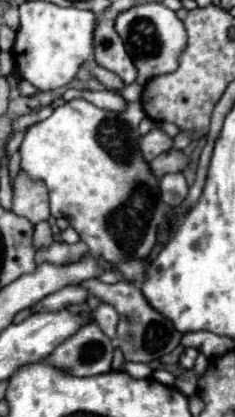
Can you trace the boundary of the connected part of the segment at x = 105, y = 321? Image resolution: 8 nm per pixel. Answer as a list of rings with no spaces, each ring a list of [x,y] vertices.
[[[107,303],[99,305],[99,307],[93,311],[93,319],[95,319],[95,323],[99,325],[99,329],[101,329],[109,339],[115,339],[119,315],[117,315],[117,311],[115,311],[111,305],[107,305]]]

